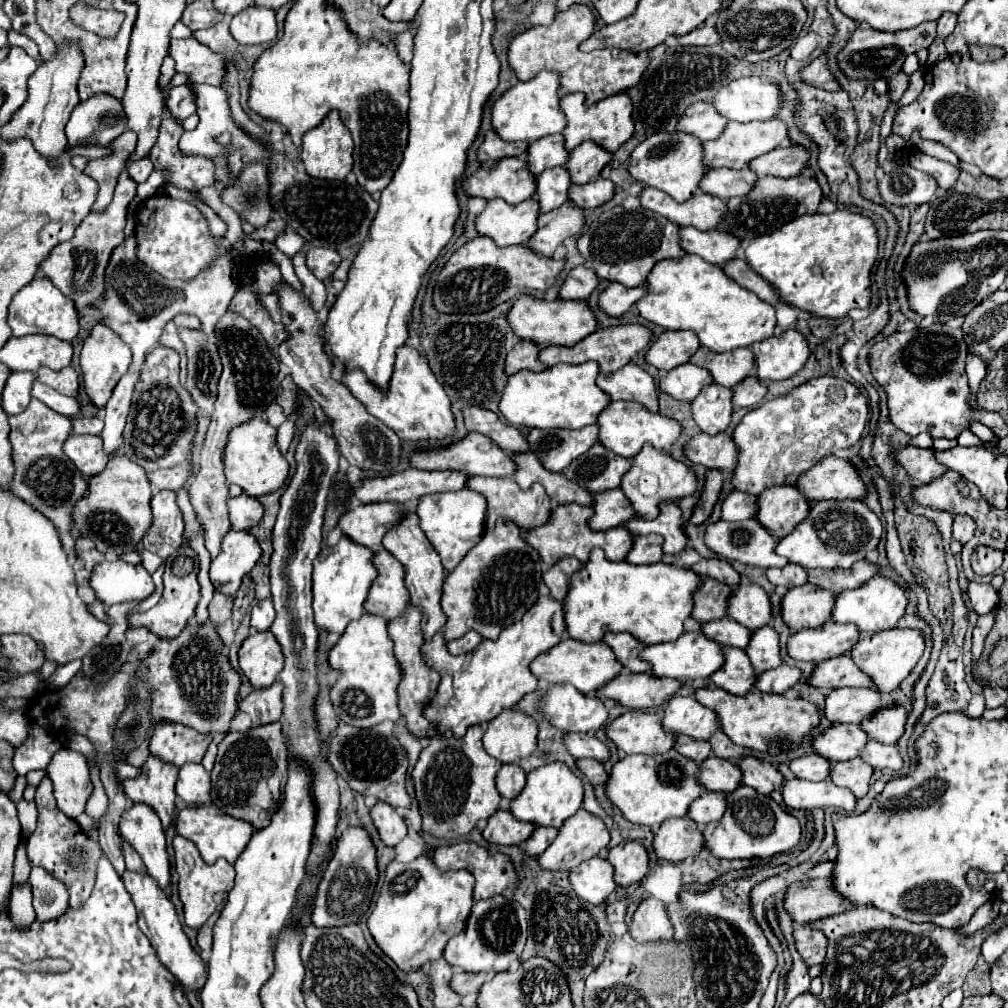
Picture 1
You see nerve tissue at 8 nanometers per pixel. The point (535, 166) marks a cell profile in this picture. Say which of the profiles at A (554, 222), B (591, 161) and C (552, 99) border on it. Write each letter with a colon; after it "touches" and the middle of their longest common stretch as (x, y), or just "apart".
A: apart
B: touches (567, 158)
C: touches (545, 135)

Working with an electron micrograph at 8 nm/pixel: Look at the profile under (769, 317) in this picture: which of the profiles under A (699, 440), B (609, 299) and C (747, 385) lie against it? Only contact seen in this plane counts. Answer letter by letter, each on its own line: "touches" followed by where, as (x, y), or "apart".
A: apart
B: touches (641, 297)
C: apart

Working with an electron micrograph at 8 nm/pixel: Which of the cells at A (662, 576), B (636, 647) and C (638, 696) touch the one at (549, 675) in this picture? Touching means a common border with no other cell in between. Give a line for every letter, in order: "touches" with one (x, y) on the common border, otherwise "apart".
A: touches (582, 641)
B: touches (613, 653)
C: touches (607, 682)

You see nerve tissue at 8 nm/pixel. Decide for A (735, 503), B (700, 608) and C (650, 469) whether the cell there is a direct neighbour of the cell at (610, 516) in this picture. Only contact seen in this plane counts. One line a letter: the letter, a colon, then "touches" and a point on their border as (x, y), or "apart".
A: apart
B: apart
C: touches (628, 501)

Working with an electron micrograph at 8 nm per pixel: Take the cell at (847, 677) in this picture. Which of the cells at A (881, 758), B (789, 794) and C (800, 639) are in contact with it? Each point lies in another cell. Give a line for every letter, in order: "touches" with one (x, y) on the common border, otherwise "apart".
A: apart
B: apart
C: touches (832, 657)

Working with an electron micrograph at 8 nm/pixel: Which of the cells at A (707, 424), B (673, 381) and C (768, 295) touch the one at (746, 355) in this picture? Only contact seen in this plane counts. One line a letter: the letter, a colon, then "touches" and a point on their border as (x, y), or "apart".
A: touches (725, 387)
B: touches (704, 368)
C: apart

